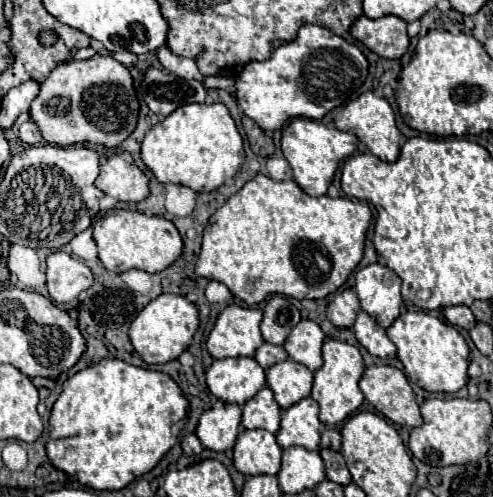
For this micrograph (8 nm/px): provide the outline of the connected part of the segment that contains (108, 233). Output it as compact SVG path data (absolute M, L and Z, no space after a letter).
M115 208L101 220L93 224L93 240L99 248L101 264L115 272L127 272L131 268L139 268L145 272L161 272L169 264L173 264L183 248L181 236L173 222L161 216L145 216L143 212L133 212L127 208Z

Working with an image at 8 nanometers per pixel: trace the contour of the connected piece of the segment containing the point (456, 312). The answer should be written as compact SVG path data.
M447 306L447 308L443 310L443 314L445 314L447 322L449 322L451 326L457 326L457 328L471 330L471 328L477 324L473 312L471 312L467 306Z

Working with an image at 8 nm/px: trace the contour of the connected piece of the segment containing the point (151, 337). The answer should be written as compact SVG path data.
M161 294L159 298L151 300L133 320L129 328L129 338L135 352L147 364L165 364L179 358L179 354L187 350L197 328L199 328L199 310L193 302L189 302L185 296Z

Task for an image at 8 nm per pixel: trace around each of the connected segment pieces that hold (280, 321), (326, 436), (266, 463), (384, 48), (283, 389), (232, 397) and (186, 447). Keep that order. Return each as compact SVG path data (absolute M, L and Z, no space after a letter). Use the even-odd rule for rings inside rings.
M271 296L263 310L261 334L265 342L283 344L289 332L299 324L301 314L299 308L285 296Z
M325 428L321 434L321 446L319 448L339 450L341 448L341 434L335 428Z
M241 430L235 448L233 464L241 474L277 474L281 468L281 446L267 430Z
M361 16L355 20L351 34L357 38L357 42L365 44L377 56L395 60L401 58L409 46L405 28L407 24L397 16L383 16L377 20Z
M285 360L269 368L267 384L275 392L277 404L285 410L311 394L313 372L295 360Z
M255 358L215 360L205 372L213 396L243 406L265 386L265 370Z
M187 434L183 438L183 442L181 442L181 448L183 448L183 452L187 456L195 456L195 454L203 452L203 446L201 446L201 442L199 442L199 438L195 434Z

